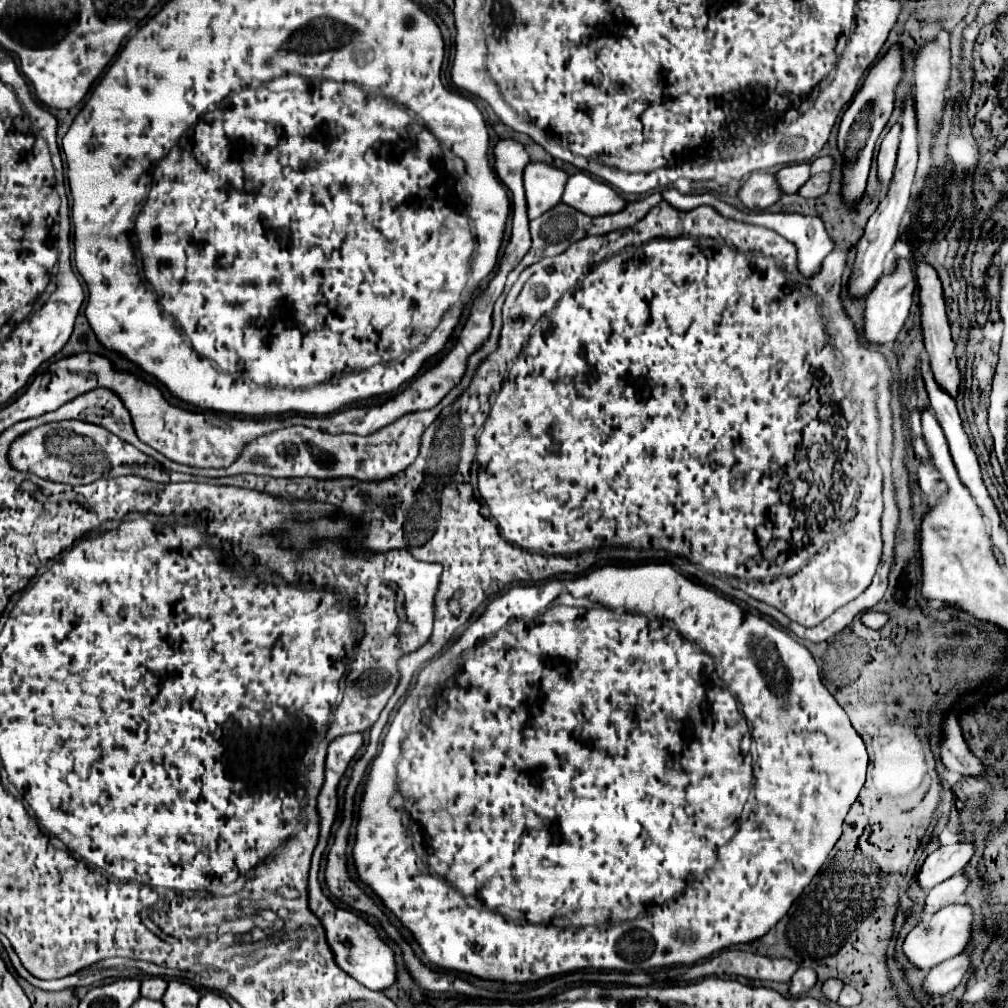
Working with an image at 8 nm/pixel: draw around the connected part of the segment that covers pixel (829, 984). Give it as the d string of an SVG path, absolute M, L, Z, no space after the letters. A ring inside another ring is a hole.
M829 978L829 980L825 980L825 982L823 982L823 986L821 986L821 994L823 994L829 1002L835 1002L835 1000L837 1000L837 996L839 996L839 992L841 992L841 988L843 988L841 980Z

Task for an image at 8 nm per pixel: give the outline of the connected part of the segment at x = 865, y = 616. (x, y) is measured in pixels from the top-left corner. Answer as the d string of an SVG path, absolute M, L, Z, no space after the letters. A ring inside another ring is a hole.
M863 612L861 614L861 622L873 630L881 628L885 622L887 622L887 616L885 614L879 614L879 612Z

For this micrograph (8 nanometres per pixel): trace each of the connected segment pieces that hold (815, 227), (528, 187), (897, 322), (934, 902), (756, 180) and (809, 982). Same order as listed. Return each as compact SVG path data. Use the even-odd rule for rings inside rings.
M669 188L665 190L663 194L663 200L667 204L673 204L673 208L677 210L691 210L691 208L697 208L697 206L711 206L715 208L717 212L721 212L721 216L727 216L729 220L741 220L745 224L755 224L755 226L763 226L763 228L769 228L777 234L781 234L785 240L789 240L791 244L797 246L797 270L809 278L809 276L815 276L815 272L821 272L821 264L825 260L825 256L833 250L833 240L829 238L829 234L825 232L825 226L821 222L821 218L813 218L813 216L801 216L801 214L775 214L775 212L743 212L743 210L737 210L725 202L721 202L719 198L715 198L713 194L699 194L699 196L691 196L691 194L679 194L679 190L675 188Z
M531 162L525 166L523 182L527 196L527 214L533 220L551 210L561 200L567 174L551 164Z
M901 258L897 262L897 268L891 274L883 274L873 292L865 300L865 314L863 314L863 340L869 346L885 346L893 344L897 340L897 334L901 332L909 308L911 308L911 298L915 292L917 280L915 280L915 266L911 258Z
M953 876L953 878L949 878L949 880L937 884L937 886L931 888L929 894L925 896L921 914L923 914L923 916L931 916L933 912L941 910L943 906L955 904L955 902L959 900L959 896L965 892L965 888L967 888L967 878L963 878L963 876Z
M755 172L739 190L739 200L747 210L765 210L775 204L783 194L773 178L767 172Z
M799 968L793 974L793 980L789 982L789 994L791 996L803 996L805 992L809 992L817 982L817 974L811 968Z

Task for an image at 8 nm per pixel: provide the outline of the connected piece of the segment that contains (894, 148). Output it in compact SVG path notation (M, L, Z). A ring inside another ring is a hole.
M895 124L883 139L879 150L879 168L878 176L881 175L881 180L892 179L895 171L895 165L898 154L899 136L901 125Z

